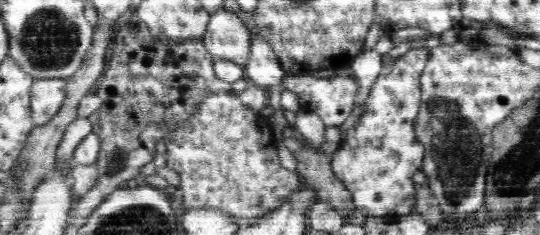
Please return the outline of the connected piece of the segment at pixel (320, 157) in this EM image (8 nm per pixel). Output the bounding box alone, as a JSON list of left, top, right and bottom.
[282,138,356,218]

